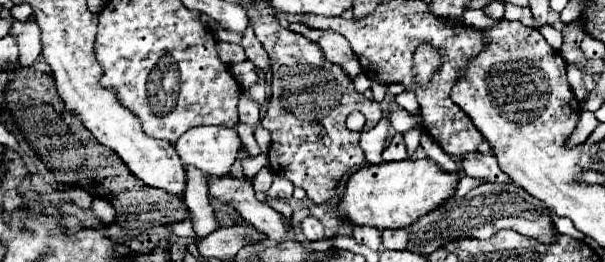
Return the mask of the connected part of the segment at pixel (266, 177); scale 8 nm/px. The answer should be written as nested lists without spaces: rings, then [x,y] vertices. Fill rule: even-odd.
[[[261,168],[251,182],[253,182],[253,186],[255,186],[257,192],[265,192],[271,186],[271,182],[273,182],[273,174],[271,174],[269,168]]]

